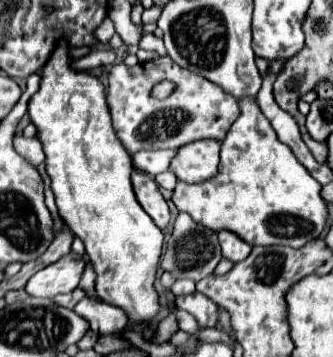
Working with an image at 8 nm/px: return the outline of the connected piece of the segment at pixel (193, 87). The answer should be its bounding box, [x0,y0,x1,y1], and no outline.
[107,56,239,154]

